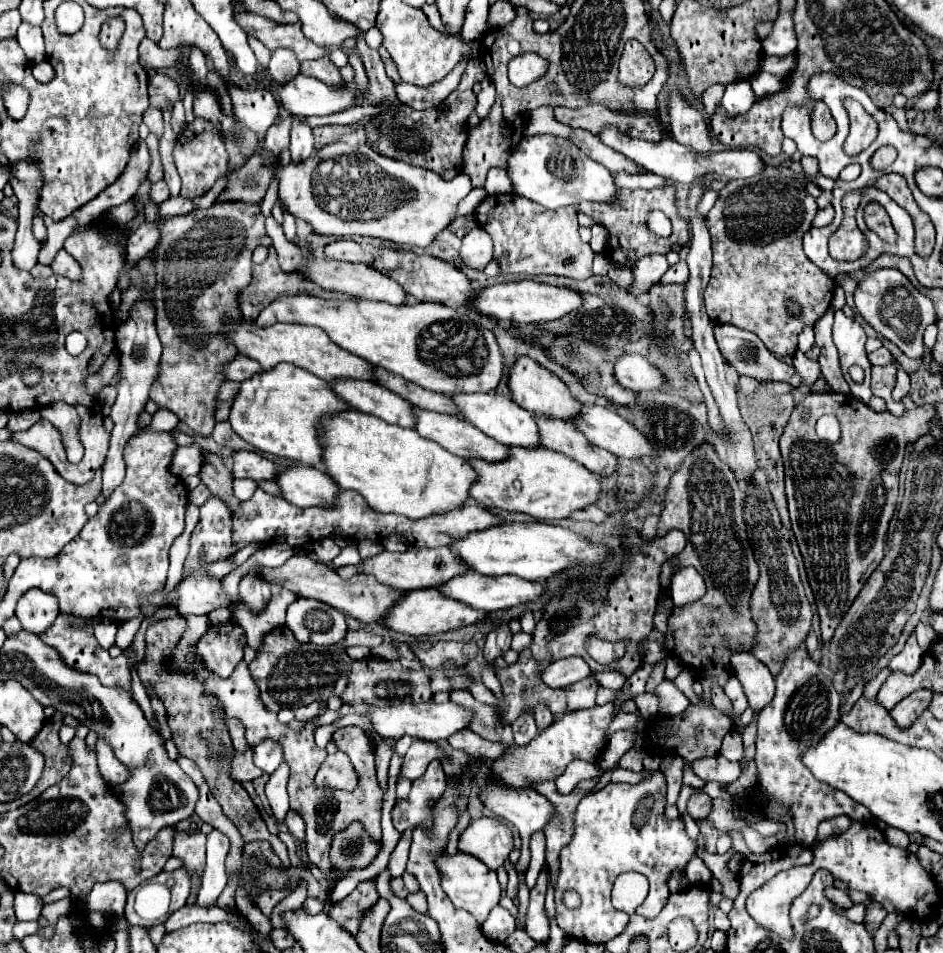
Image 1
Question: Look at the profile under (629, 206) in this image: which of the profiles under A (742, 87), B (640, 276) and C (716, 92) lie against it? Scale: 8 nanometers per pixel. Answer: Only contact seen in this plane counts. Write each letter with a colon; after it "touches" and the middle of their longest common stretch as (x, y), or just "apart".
A: apart
B: touches (645, 256)
C: apart

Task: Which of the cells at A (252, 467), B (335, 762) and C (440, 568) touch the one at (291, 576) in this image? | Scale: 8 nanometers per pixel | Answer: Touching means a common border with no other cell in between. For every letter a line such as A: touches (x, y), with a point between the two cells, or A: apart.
A: apart
B: apart
C: touches (380, 582)

